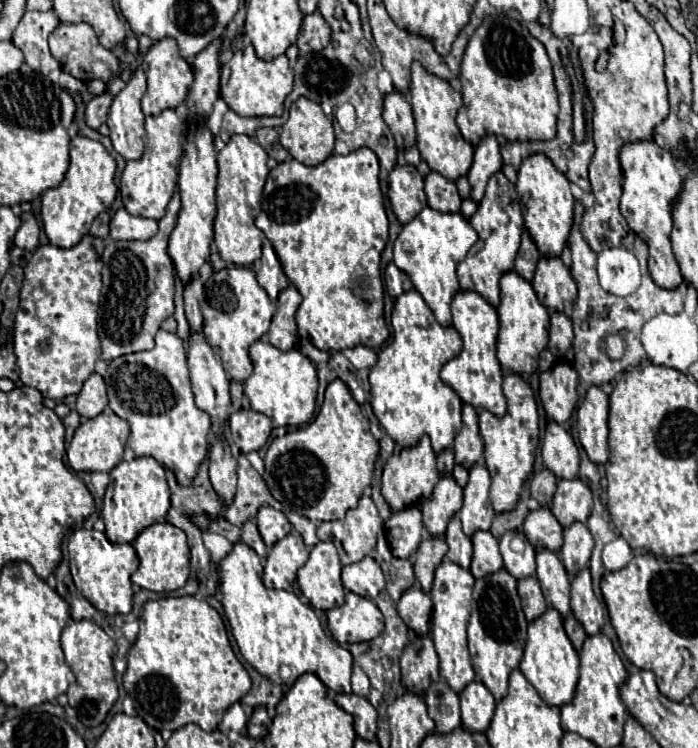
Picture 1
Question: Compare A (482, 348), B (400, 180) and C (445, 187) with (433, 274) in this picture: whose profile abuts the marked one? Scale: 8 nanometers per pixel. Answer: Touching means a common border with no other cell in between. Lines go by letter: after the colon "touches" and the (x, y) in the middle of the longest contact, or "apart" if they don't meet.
A: touches (450, 307)
B: touches (415, 215)
C: touches (442, 212)

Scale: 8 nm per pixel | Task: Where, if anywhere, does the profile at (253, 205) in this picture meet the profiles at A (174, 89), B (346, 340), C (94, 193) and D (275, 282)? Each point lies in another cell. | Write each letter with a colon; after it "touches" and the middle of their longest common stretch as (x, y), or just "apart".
A: apart
B: touches (260, 205)
C: apart
D: touches (261, 249)

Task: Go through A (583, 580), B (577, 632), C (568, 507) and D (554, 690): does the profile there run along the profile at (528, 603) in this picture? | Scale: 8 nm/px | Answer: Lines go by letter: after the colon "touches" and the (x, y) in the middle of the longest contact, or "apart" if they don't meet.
A: apart
B: apart
C: apart
D: touches (538, 616)

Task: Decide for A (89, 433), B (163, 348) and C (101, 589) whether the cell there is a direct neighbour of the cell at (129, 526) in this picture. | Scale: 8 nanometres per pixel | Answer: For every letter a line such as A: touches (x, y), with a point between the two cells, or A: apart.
A: touches (115, 465)
B: touches (153, 458)
C: touches (116, 542)

